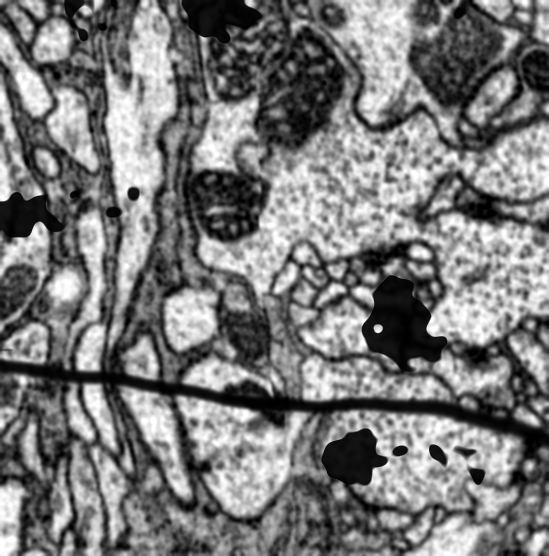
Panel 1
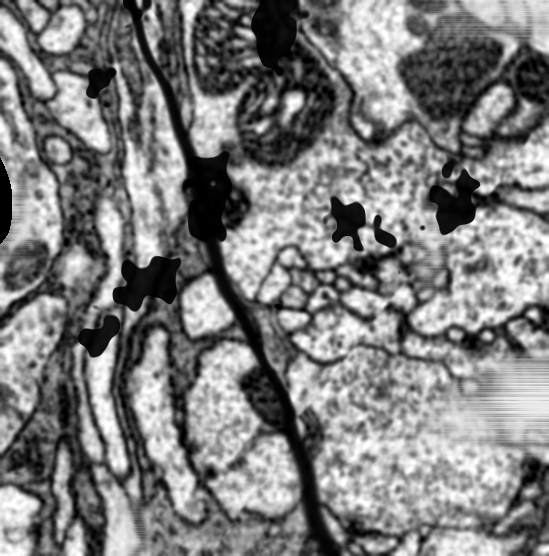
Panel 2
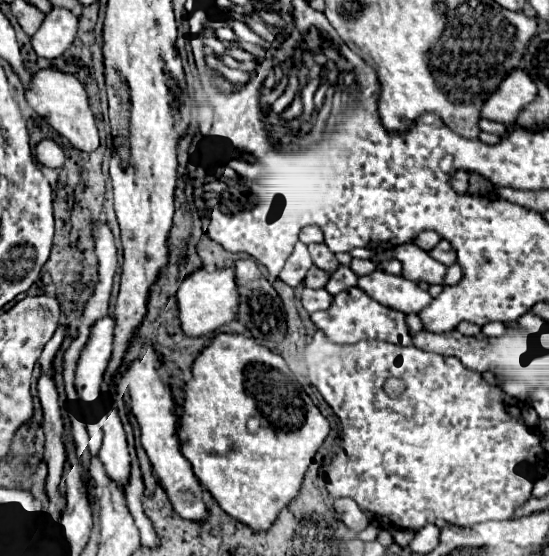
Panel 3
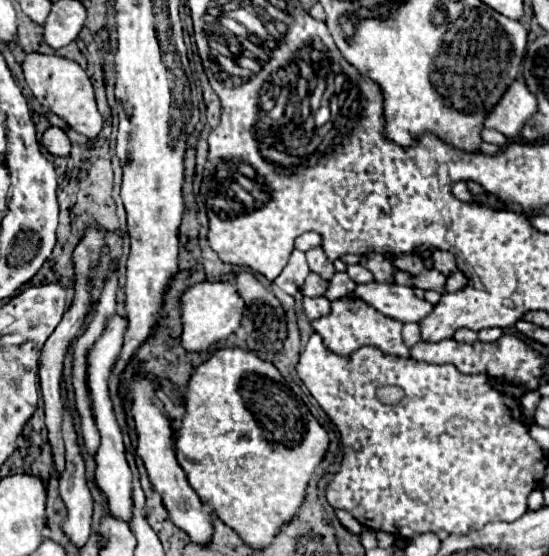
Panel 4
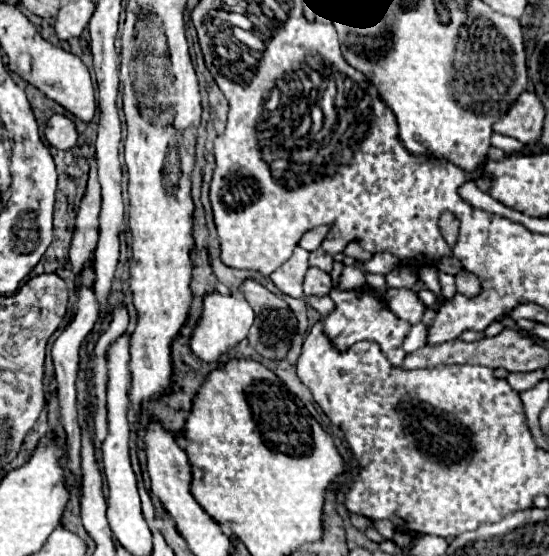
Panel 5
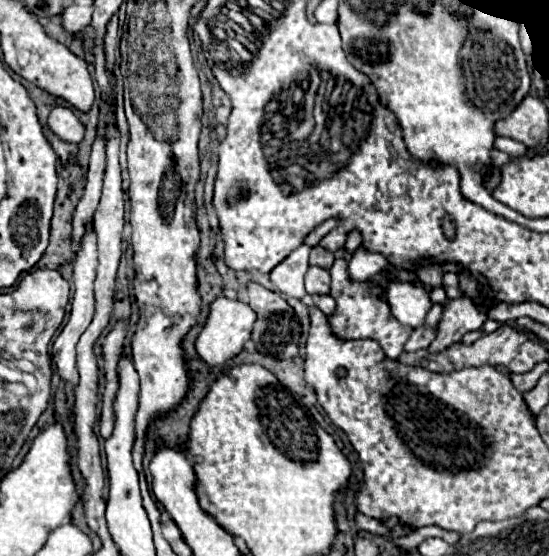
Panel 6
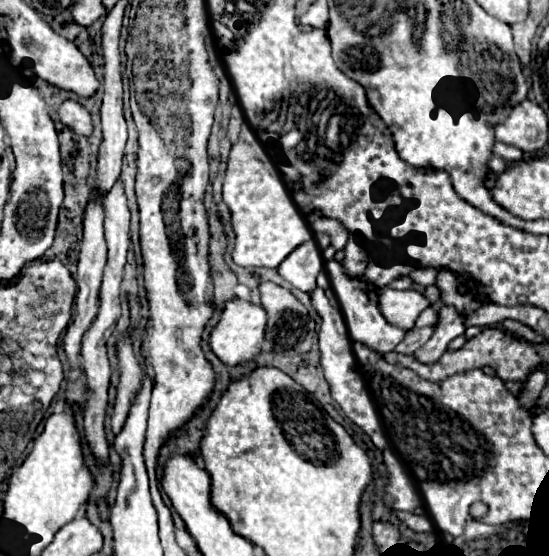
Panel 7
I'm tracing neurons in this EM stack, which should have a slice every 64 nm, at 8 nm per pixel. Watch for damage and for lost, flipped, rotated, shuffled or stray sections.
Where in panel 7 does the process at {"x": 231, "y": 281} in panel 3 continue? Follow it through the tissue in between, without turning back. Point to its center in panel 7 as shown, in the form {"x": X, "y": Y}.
{"x": 238, "y": 338}

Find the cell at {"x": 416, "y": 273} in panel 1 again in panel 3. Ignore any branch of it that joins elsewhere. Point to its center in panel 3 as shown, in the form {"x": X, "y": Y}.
{"x": 444, "y": 253}

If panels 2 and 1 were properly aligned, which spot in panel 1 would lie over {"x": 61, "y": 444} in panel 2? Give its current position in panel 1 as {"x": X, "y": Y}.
{"x": 57, "y": 431}

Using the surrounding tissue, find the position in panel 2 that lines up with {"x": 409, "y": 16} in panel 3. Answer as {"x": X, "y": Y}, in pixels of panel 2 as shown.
{"x": 390, "y": 34}

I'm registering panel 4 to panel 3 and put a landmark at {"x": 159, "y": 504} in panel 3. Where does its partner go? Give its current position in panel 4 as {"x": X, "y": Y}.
{"x": 155, "y": 512}

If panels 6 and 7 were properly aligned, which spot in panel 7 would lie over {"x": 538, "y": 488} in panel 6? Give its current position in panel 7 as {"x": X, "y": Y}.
{"x": 529, "y": 491}

